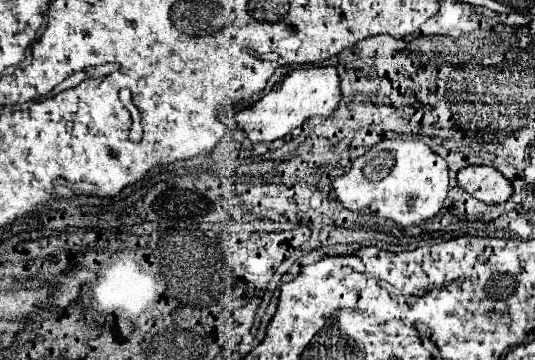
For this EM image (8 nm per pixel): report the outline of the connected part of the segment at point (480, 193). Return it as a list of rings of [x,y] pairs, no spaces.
[[[470,165],[458,171],[458,185],[482,203],[498,205],[512,197],[512,183],[494,167]]]

